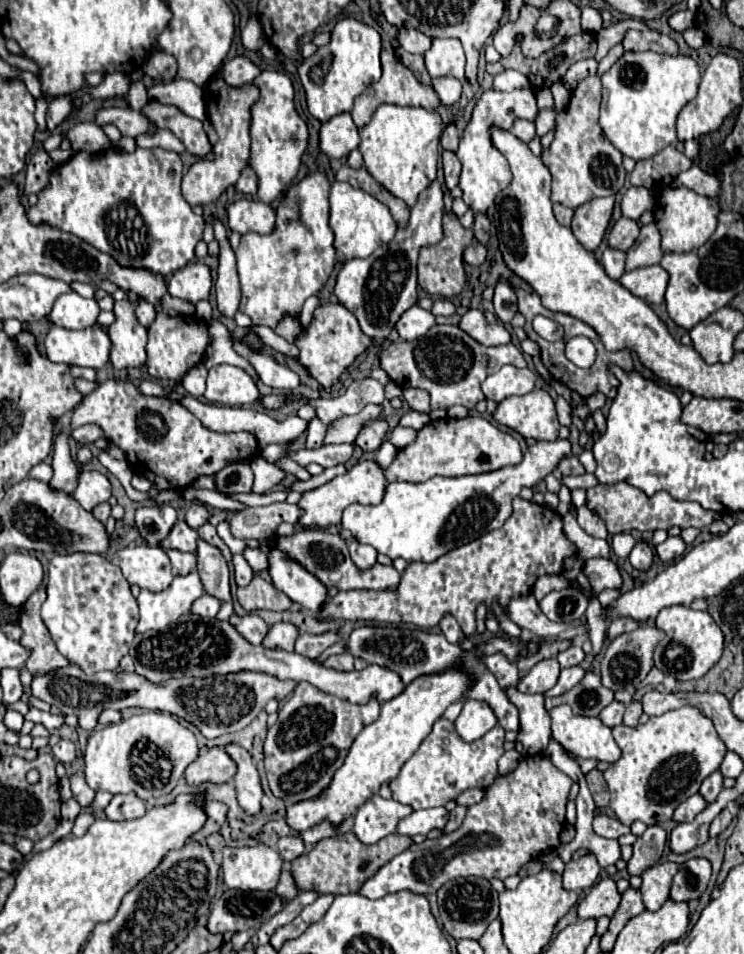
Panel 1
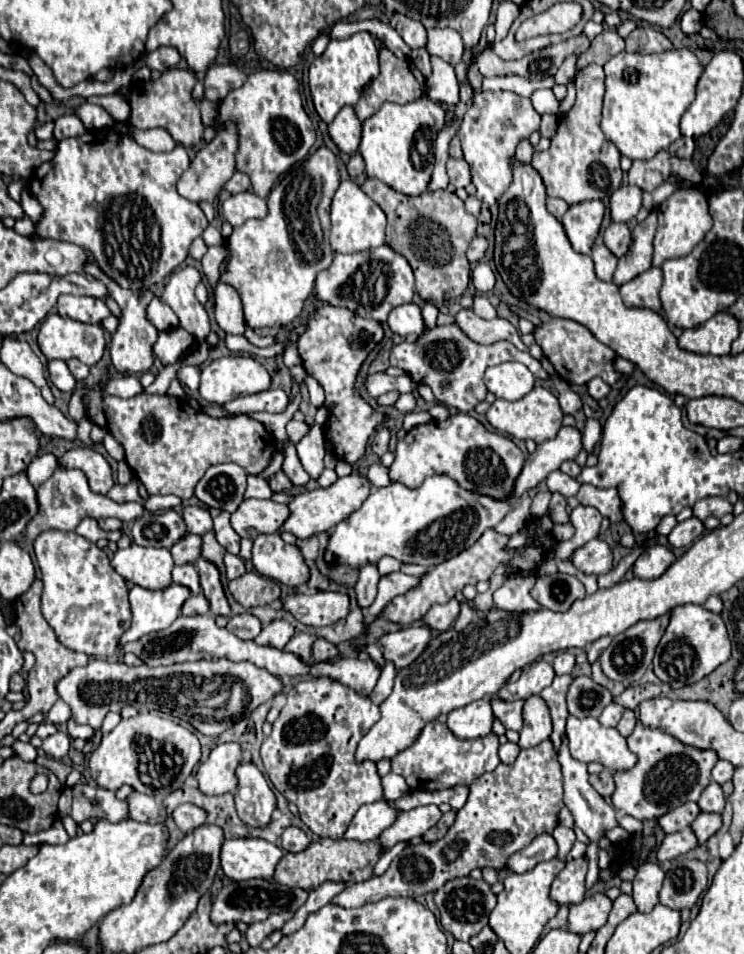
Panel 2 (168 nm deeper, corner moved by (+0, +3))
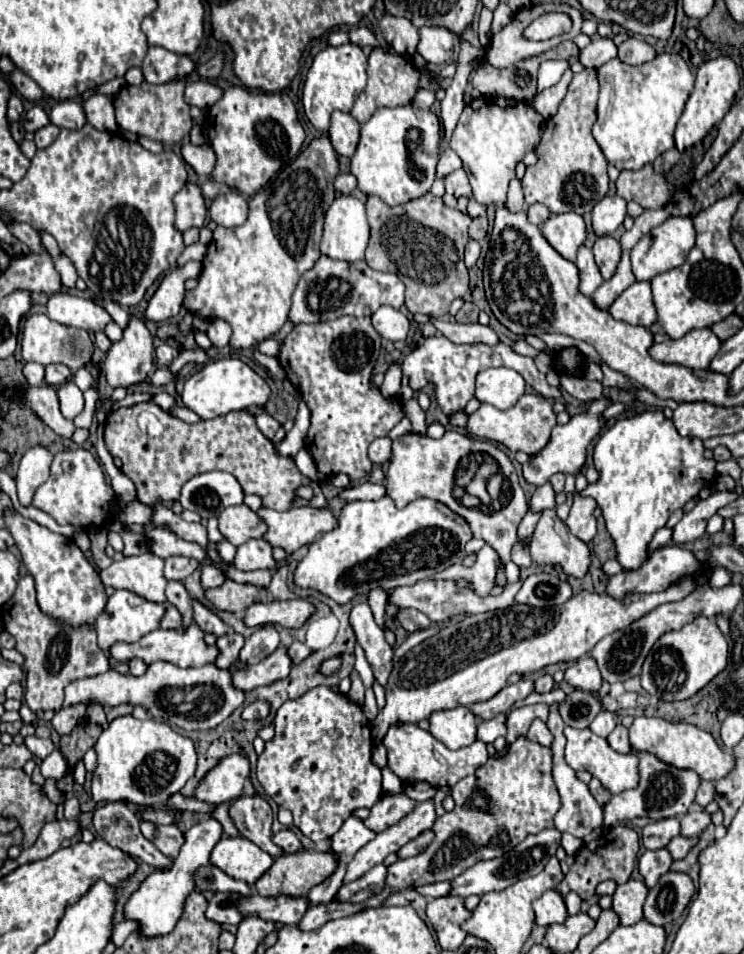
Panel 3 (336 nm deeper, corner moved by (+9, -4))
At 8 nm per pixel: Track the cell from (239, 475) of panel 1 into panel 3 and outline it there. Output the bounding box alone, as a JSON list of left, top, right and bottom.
[179,471,243,519]

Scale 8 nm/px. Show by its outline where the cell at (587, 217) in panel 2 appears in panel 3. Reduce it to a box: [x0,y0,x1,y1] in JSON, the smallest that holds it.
[541,213,587,261]

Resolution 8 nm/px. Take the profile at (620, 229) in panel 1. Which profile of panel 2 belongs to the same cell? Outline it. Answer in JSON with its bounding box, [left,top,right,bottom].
[604,224,632,256]

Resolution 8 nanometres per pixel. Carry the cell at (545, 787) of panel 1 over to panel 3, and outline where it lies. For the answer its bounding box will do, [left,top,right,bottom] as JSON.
[299,737,561,931]

